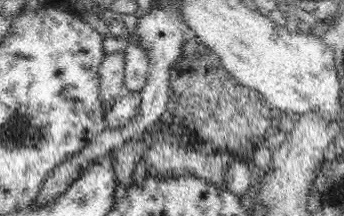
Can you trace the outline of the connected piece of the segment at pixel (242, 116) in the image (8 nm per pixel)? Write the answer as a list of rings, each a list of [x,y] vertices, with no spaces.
[[[207,51],[205,54],[188,54],[173,64],[170,71],[170,101],[164,115],[146,132],[147,135],[157,131],[181,136],[188,143],[195,143],[201,153],[226,153],[249,150],[251,145],[271,133],[273,129],[270,107],[264,98],[254,90],[241,85],[224,67],[216,53]]]

